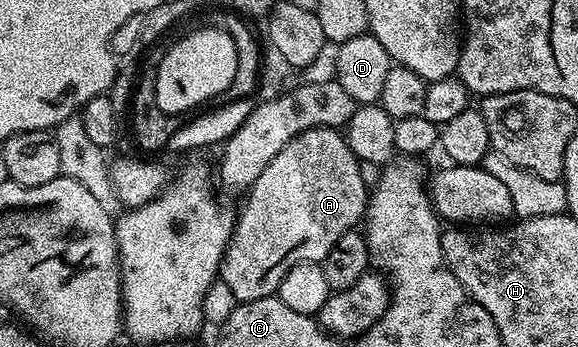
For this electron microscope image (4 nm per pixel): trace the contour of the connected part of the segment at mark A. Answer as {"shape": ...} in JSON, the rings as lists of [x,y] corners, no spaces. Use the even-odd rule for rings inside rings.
{"shape":[[[307,129],[290,139],[290,143],[270,159],[262,175],[258,175],[243,198],[244,206],[238,209],[236,226],[224,252],[224,261],[220,264],[222,285],[224,281],[237,302],[273,296],[282,279],[286,279],[286,271],[290,271],[290,267],[307,261],[323,262],[330,247],[334,247],[346,231],[361,224],[364,210],[368,208],[370,189],[367,184],[364,186],[360,169],[361,162],[356,160],[345,134],[335,129]]]}

